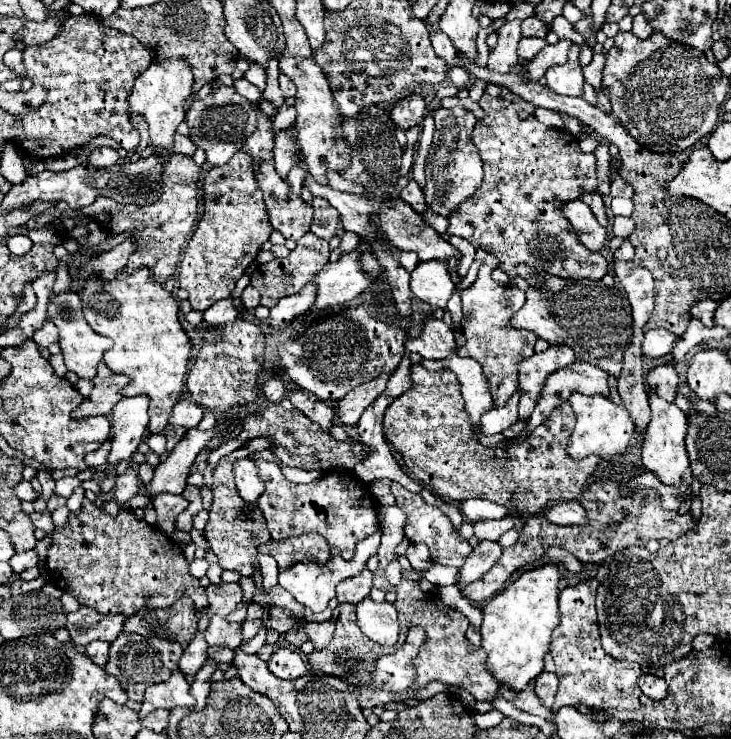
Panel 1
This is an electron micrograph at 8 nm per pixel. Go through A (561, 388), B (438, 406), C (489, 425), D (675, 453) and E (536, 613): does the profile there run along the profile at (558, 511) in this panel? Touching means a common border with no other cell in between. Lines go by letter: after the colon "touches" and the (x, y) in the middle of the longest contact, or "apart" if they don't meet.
A: apart
B: touches (557, 503)
C: apart
D: apart
E: apart

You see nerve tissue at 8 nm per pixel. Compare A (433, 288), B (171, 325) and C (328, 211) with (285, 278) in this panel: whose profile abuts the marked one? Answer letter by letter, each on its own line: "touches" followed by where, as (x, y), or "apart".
A: apart
B: apart
C: touches (319, 236)

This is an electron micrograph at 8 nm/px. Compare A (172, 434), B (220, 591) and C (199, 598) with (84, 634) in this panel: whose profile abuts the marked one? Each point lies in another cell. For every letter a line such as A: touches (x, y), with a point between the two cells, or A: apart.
A: apart
B: apart
C: touches (102, 612)

